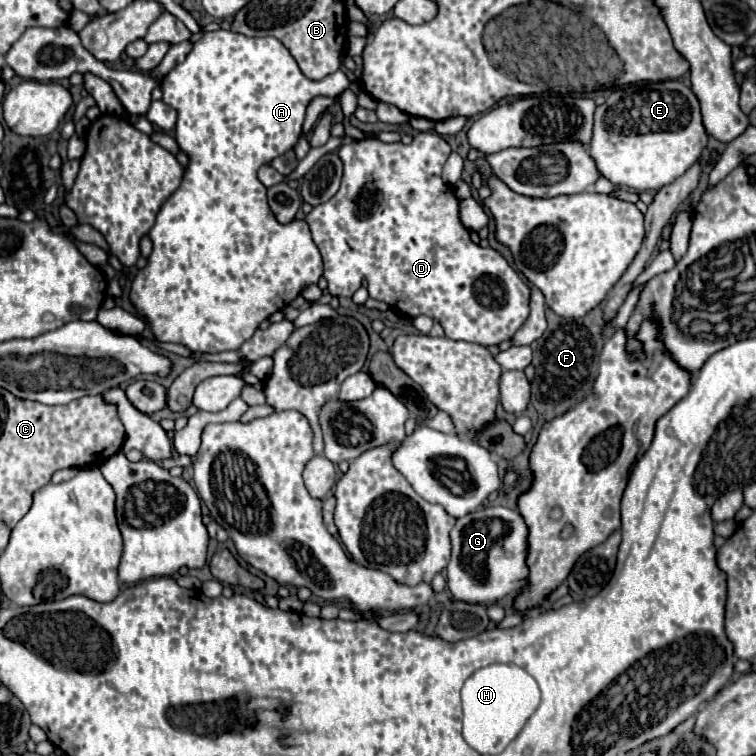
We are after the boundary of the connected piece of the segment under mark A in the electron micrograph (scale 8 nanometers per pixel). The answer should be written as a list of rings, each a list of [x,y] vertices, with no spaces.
[[[213,30],[213,32],[205,32],[203,38],[199,42],[193,44],[191,52],[187,54],[187,58],[177,64],[161,82],[161,90],[163,90],[163,102],[173,106],[179,114],[177,118],[177,126],[175,126],[175,140],[179,144],[179,148],[189,156],[189,166],[185,168],[183,180],[179,184],[179,188],[165,200],[165,204],[161,206],[155,226],[149,232],[149,238],[153,242],[153,252],[147,258],[147,266],[137,272],[137,276],[133,278],[131,284],[131,294],[129,300],[131,304],[137,308],[139,316],[143,320],[147,320],[147,328],[151,330],[151,334],[159,340],[159,342],[173,342],[173,344],[183,344],[187,346],[191,352],[225,352],[225,350],[235,350],[241,348],[245,340],[249,340],[259,324],[263,320],[267,320],[273,312],[283,310],[287,304],[291,304],[301,290],[305,290],[311,284],[317,284],[319,278],[323,276],[323,262],[319,260],[319,248],[315,248],[315,242],[311,240],[311,232],[307,222],[304,219],[294,219],[289,224],[283,225],[277,222],[277,218],[273,216],[273,212],[267,206],[267,188],[257,180],[257,170],[259,166],[271,162],[273,158],[285,154],[287,150],[293,150],[299,134],[301,134],[301,126],[305,120],[305,108],[309,104],[309,100],[313,96],[329,96],[329,98],[337,98],[341,96],[345,90],[349,88],[349,78],[337,70],[329,76],[325,76],[323,80],[309,80],[301,74],[295,58],[289,54],[289,50],[275,38],[249,38],[231,30]]]

